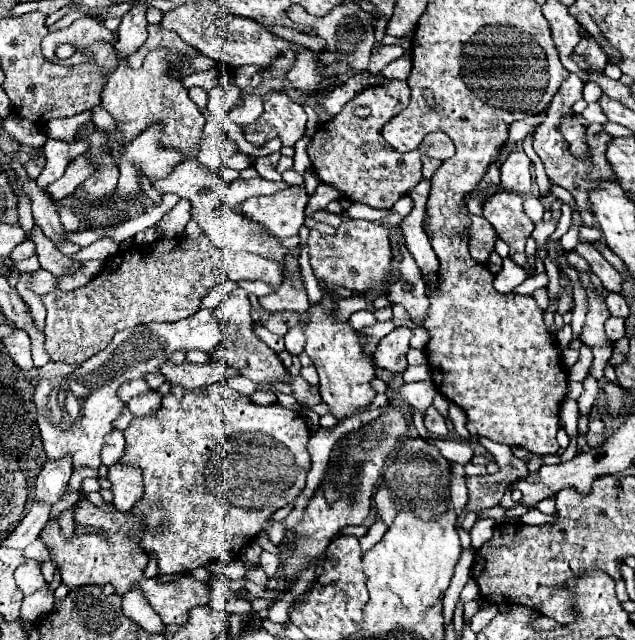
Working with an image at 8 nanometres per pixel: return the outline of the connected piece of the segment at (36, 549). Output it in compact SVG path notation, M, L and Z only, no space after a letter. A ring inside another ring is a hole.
M34 540L26 550L24 556L30 560L48 560L48 550L44 548L44 544L40 540Z

